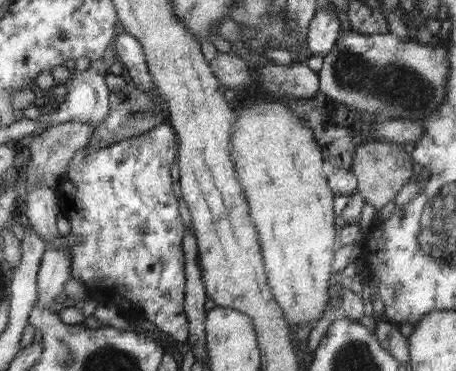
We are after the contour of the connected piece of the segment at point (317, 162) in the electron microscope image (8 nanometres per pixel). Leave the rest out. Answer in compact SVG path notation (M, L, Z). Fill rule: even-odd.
M281 98L269 101L269 99L253 99L251 103L247 103L236 116L236 122L233 123L233 133L231 135L232 156L238 172L238 179L243 185L244 191L251 205L251 215L257 222L257 231L260 232L261 248L264 249L265 267L268 271L268 284L272 287L273 295L276 296L277 303L284 308L285 315L289 323L293 325L305 324L307 321L310 325L315 326L317 321L321 319L323 309L329 299L327 295L327 287L329 287L329 273L331 273L331 261L333 261L333 245L335 245L335 227L333 227L333 190L327 185L325 173L323 173L323 153L313 137L313 131L307 127L307 119L303 121L291 111L291 107L285 105L285 101Z

